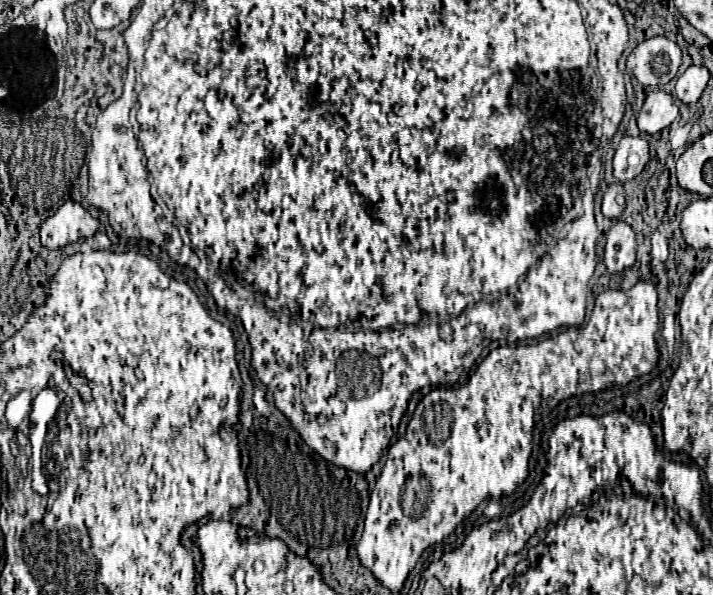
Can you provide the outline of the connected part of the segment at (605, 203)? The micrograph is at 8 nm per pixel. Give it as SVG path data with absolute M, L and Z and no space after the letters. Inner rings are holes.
M614 183L614 185L610 185L606 189L604 199L602 199L602 213L604 213L604 217L608 217L608 219L620 217L620 213L624 211L622 195L624 195L624 189L622 189L620 183Z

